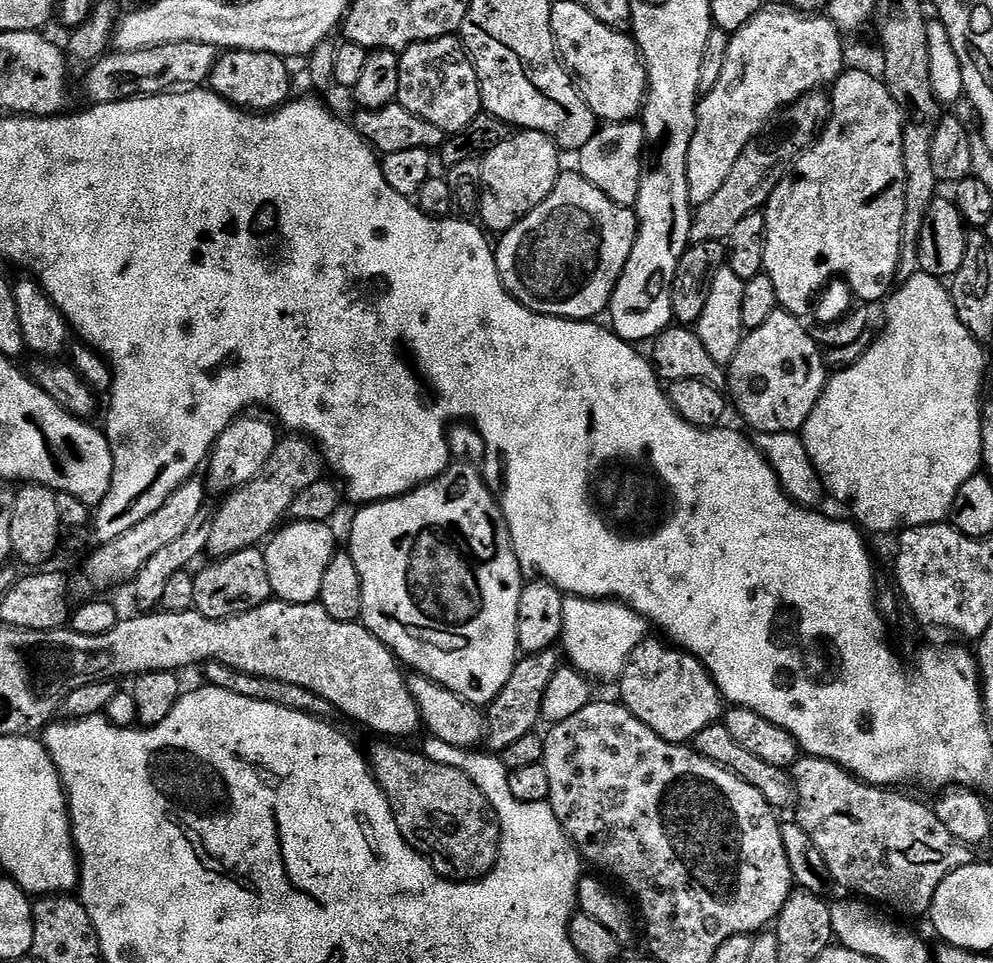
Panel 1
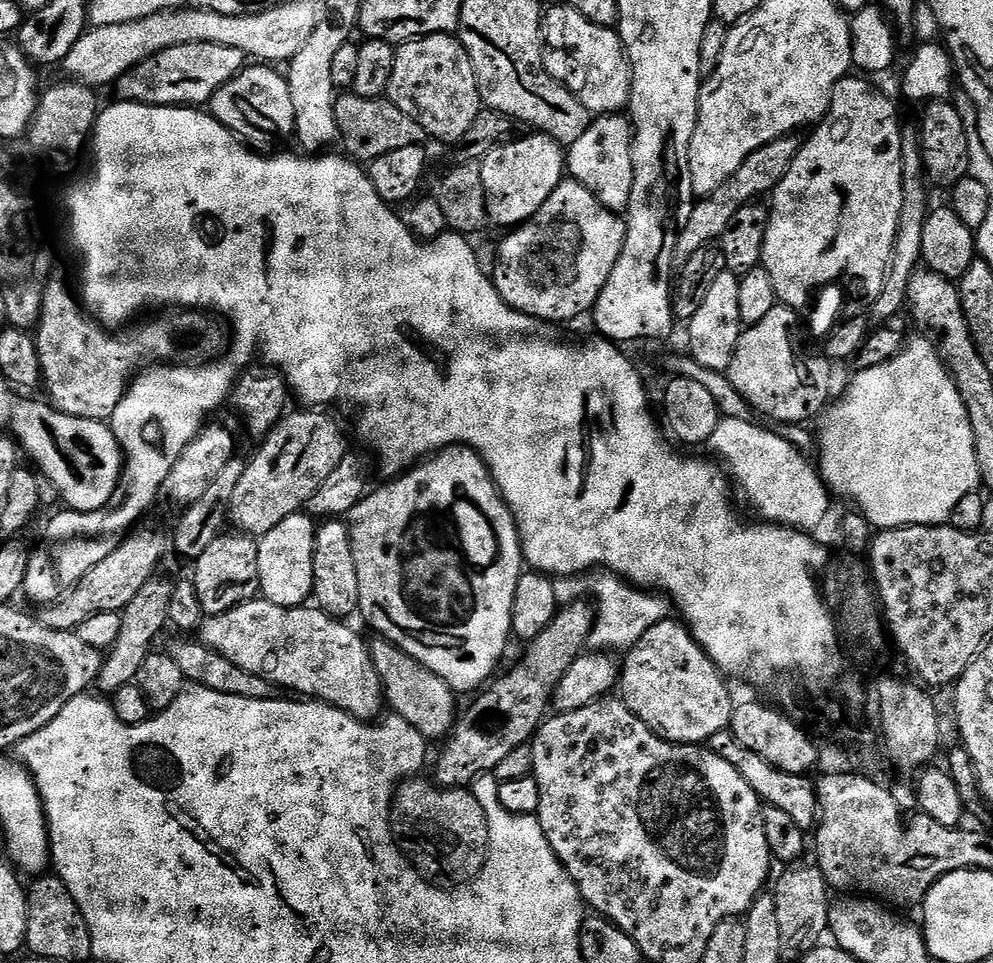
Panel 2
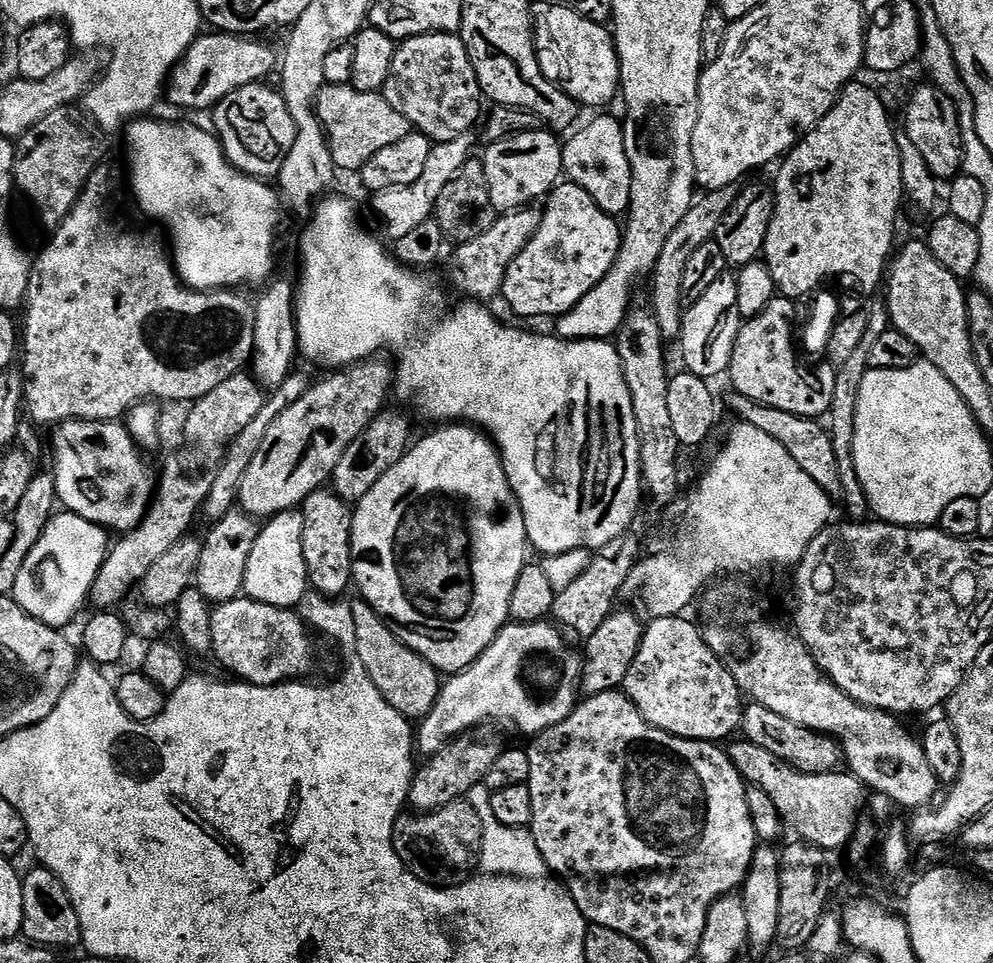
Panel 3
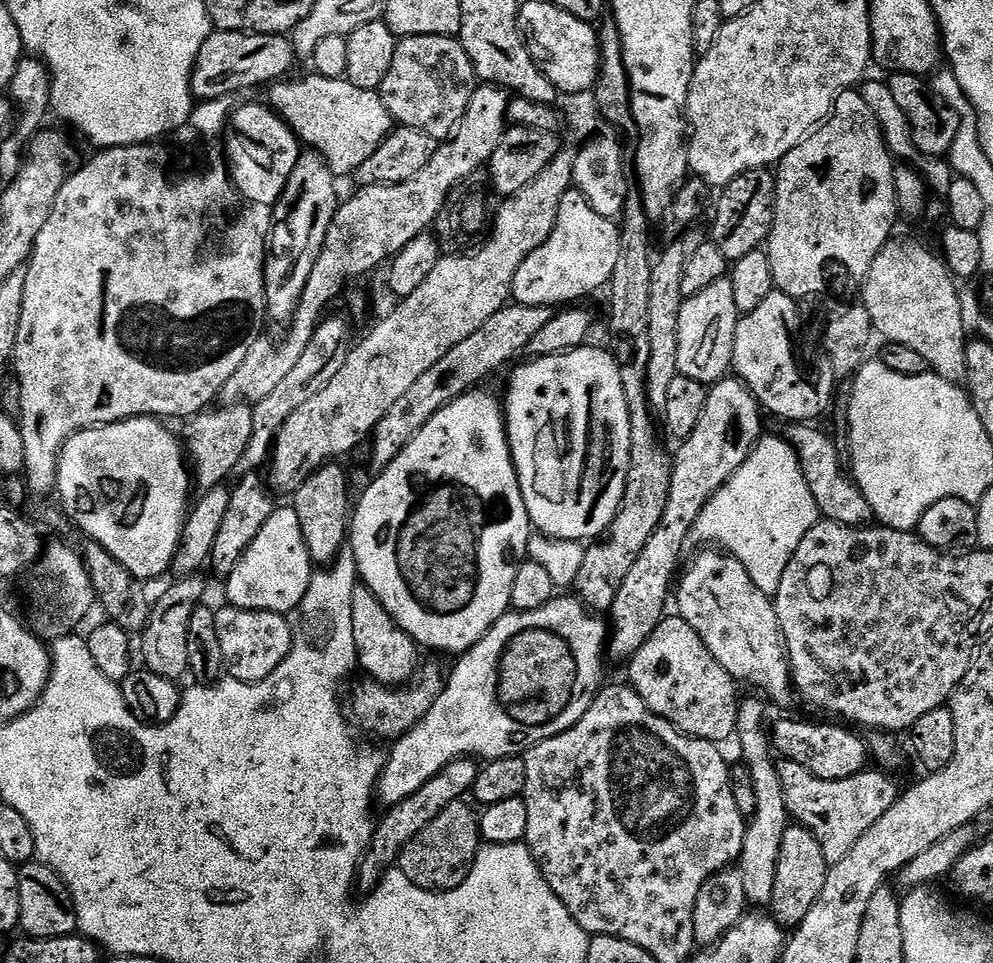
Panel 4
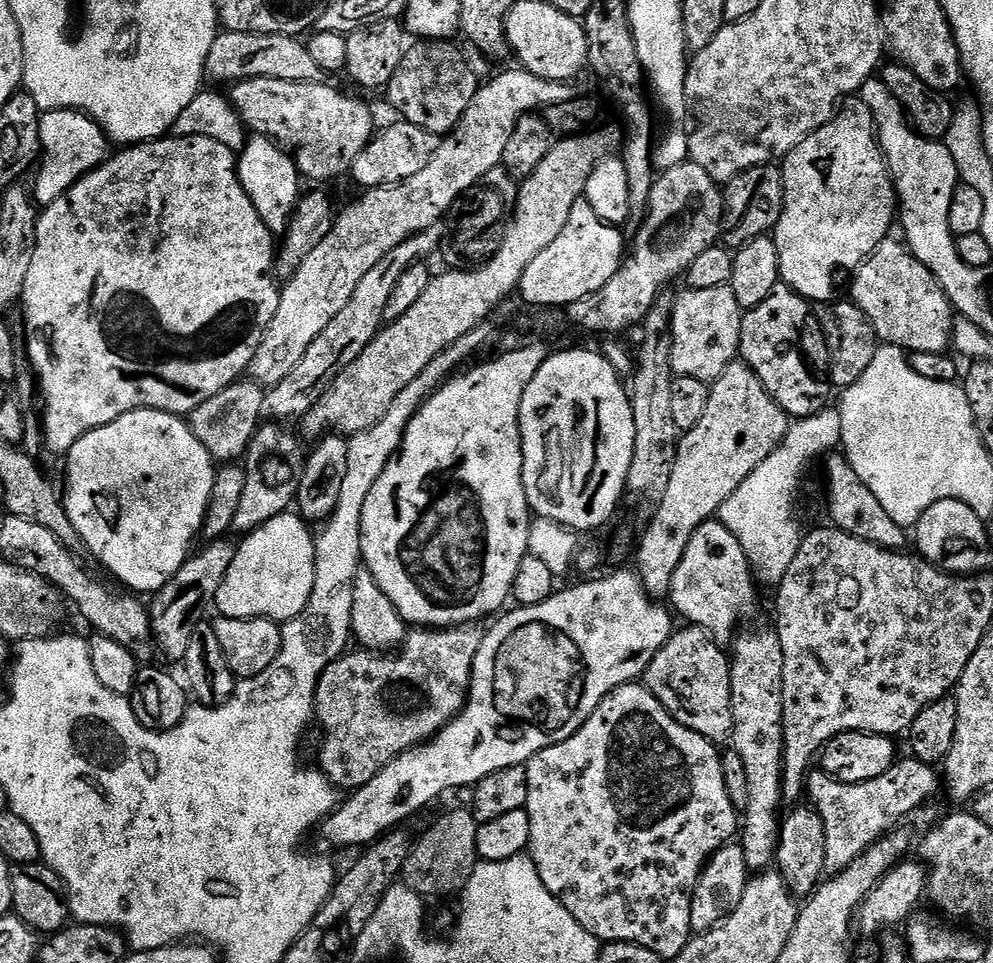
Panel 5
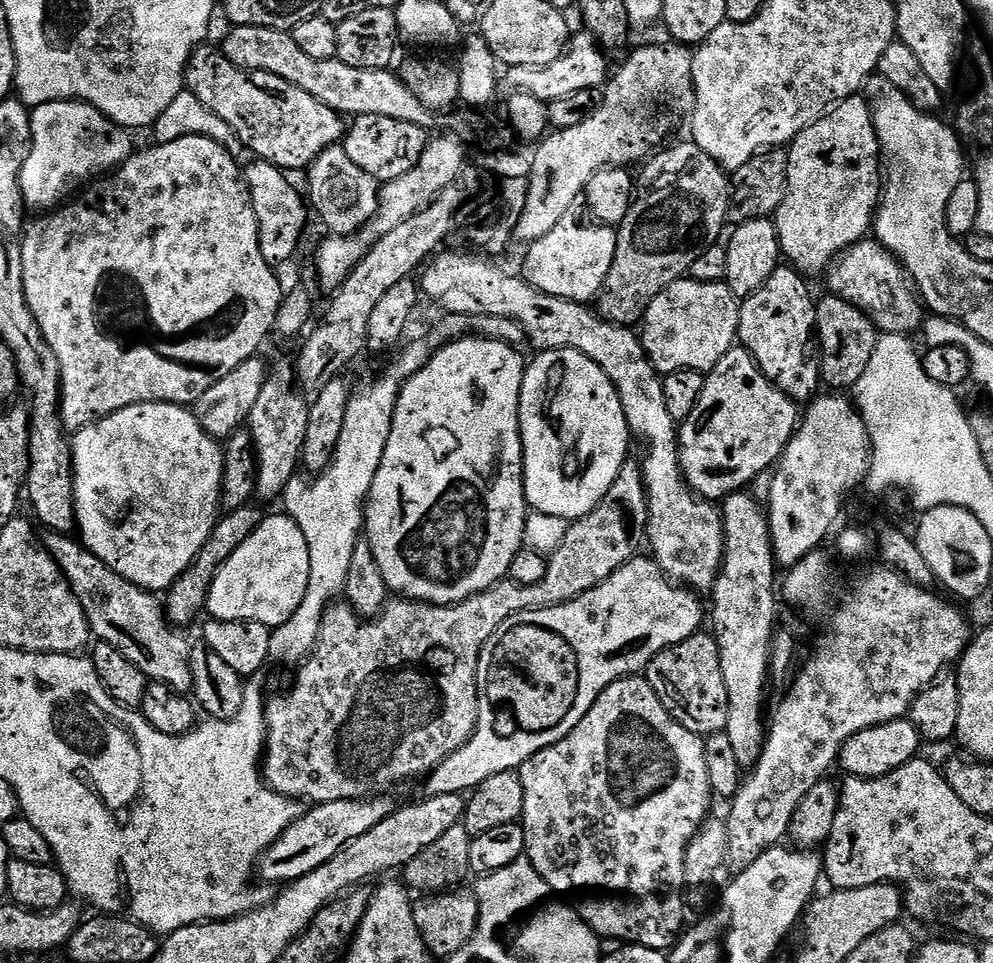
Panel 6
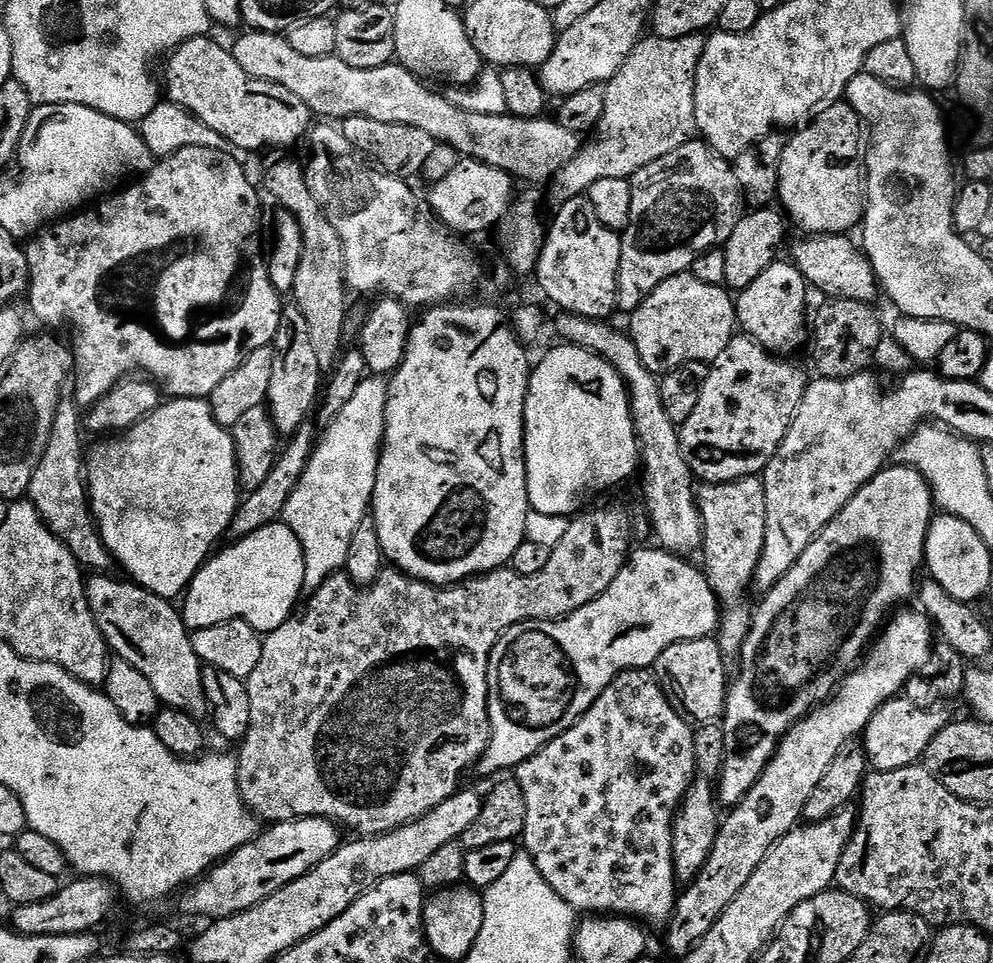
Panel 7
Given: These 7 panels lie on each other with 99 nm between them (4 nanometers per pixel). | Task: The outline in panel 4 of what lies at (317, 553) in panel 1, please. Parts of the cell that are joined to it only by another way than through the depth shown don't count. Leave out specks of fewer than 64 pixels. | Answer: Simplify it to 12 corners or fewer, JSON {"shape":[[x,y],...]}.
{"shape":[[295,507],[226,577],[234,608],[291,614],[312,581]]}

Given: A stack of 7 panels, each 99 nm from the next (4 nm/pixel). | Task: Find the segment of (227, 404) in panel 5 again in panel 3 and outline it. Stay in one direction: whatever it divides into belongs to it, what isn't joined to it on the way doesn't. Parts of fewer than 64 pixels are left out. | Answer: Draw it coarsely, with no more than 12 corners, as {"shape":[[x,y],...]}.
{"shape":[[180,460],[111,545],[90,604],[112,610],[201,515],[212,480]]}

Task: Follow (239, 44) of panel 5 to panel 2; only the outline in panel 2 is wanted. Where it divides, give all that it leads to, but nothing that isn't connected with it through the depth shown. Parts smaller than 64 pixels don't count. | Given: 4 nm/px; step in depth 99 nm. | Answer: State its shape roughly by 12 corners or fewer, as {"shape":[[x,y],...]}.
{"shape":[[214,42],[170,46],[122,74],[115,99],[204,106],[245,66]]}

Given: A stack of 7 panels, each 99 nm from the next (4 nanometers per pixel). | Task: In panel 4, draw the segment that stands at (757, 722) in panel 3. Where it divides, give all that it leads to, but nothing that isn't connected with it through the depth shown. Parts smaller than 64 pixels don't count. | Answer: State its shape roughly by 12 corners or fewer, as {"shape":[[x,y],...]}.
{"shape":[[775,721],[775,755],[818,778],[870,764],[865,737],[843,723]]}

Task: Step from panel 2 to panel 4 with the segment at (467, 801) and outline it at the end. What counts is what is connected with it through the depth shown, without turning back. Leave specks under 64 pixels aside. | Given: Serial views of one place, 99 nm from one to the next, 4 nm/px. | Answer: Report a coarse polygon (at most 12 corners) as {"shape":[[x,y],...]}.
{"shape":[[471,803],[446,806],[398,867],[419,888],[466,882],[482,841]]}

